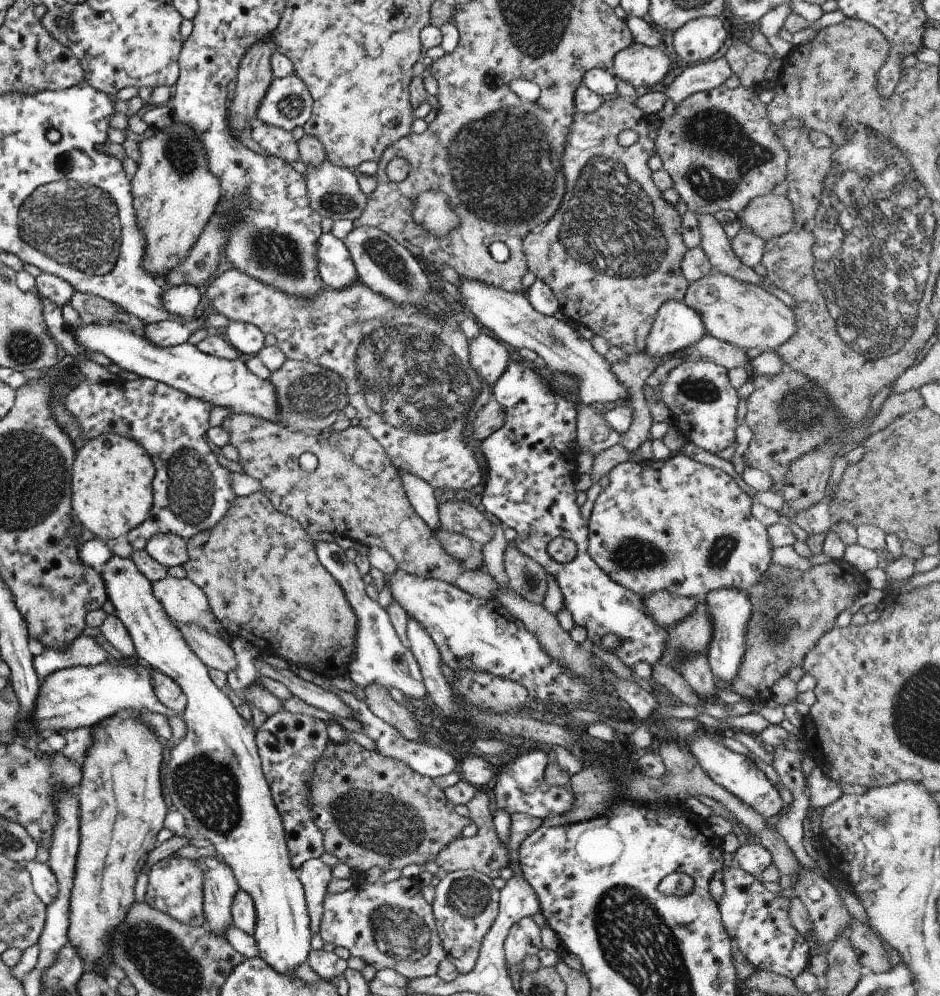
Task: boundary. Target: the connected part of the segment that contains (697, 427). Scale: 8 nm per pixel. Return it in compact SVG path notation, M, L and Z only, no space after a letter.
M683 361L671 370L665 383L659 384L652 378L647 383L650 383L653 394L670 410L673 426L685 440L714 455L735 444L735 427L742 403L727 379L727 369L724 366L711 361Z

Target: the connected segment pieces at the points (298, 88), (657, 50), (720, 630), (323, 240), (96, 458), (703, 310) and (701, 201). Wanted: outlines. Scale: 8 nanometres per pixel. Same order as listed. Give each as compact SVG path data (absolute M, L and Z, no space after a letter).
M289 76L273 79L254 114L256 123L271 125L291 132L309 118L312 98L299 78Z
M632 42L614 54L611 68L615 79L636 88L653 86L659 80L666 81L670 76L671 61L663 53L662 47Z
M731 587L709 591L702 601L712 628L708 649L705 652L708 665L715 678L715 683L723 682L728 688L729 682L735 678L742 661L745 648L745 627L752 613L752 606L747 591Z
M321 233L317 239L316 265L325 286L336 291L349 288L358 280L347 247L331 233Z
M115 433L87 439L74 456L70 475L73 514L97 539L107 544L123 539L128 530L149 516L154 466L149 454L133 439Z
M713 270L688 284L683 301L699 315L707 335L744 351L749 348L774 350L794 333L792 310L781 300L755 283L741 282Z
M723 84L708 91L686 93L682 96L680 103L675 106L673 115L661 119L661 127L652 133L652 137L656 155L659 156L662 162L662 168L665 169L665 172L671 177L672 188L677 191L681 200L686 204L686 208L693 211L696 215L699 213L709 213L713 215L717 210L729 210L729 212L740 215L752 198L770 193L777 184L784 182L786 179L785 162L787 162L787 151L770 125L770 120L766 113L766 104L759 101L757 93L753 89L741 86L729 89Z

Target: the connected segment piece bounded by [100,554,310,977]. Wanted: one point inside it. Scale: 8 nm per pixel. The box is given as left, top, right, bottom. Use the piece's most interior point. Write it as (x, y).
(212, 776)

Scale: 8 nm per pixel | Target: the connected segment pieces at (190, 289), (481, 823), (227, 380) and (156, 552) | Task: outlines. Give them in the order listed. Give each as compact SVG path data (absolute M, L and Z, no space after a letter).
M189 283L164 288L161 297L164 309L184 319L193 319L195 308L197 308L197 304L201 300L197 289L196 286Z
M481 788L477 789L477 792L473 795L473 798L467 802L468 808L472 819L477 820L477 832L472 837L461 837L451 841L446 847L443 847L434 858L435 864L446 873L451 871L459 871L462 869L474 869L479 873L483 873L490 879L499 877L499 870L505 868L508 865L507 849L503 843L500 843L498 836L496 835L492 816L492 805L489 803L489 798L485 791Z
M89 323L81 325L71 334L86 354L101 352L117 364L120 369L134 372L139 377L165 383L187 396L201 399L212 407L230 410L231 413L243 413L272 423L278 420L278 404L274 386L269 379L261 379L252 374L240 359L225 360L205 354L195 345L181 343L172 347L158 347L151 344L135 332L119 323Z
M157 533L145 543L144 551L166 569L182 565L188 558L186 541L173 533Z

